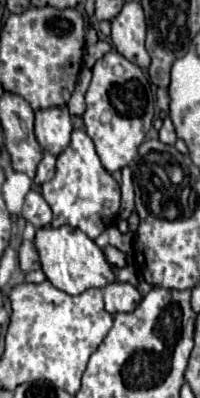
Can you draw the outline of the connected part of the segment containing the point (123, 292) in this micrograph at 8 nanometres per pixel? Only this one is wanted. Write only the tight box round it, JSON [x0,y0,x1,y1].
[104,283,142,315]

